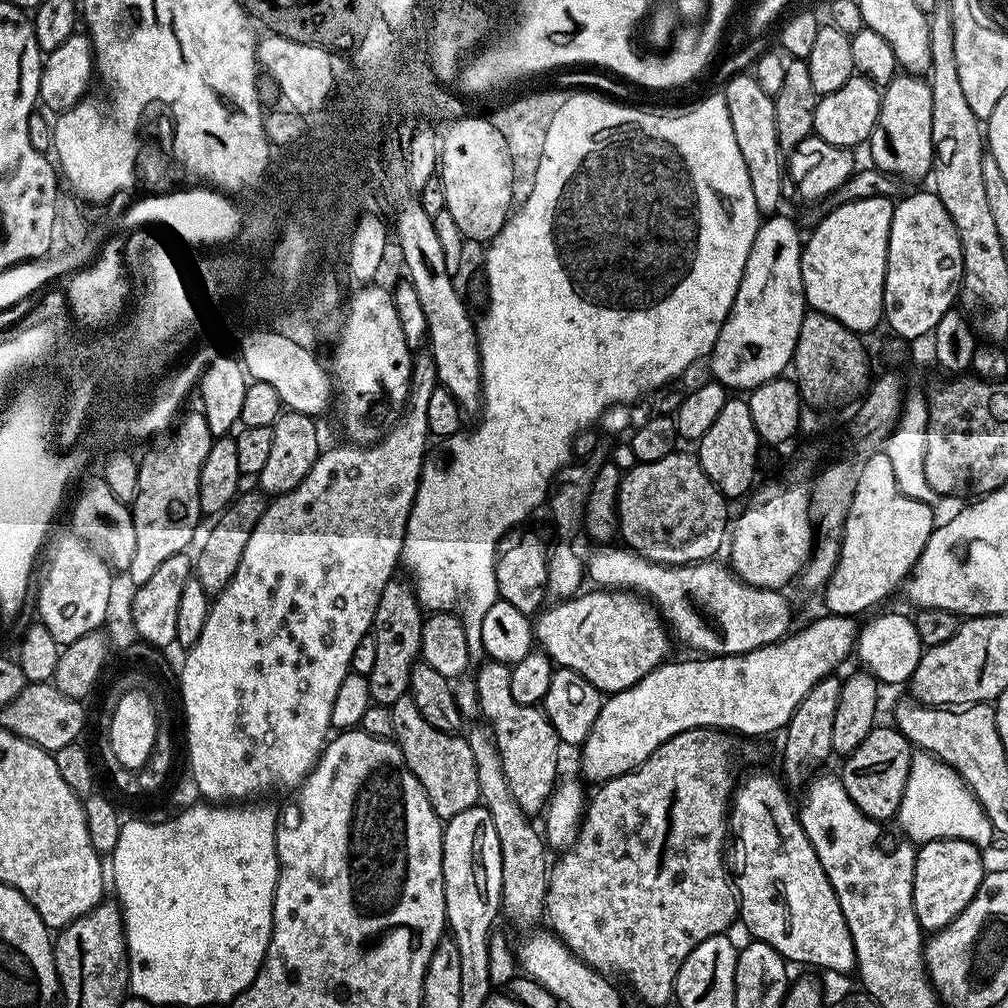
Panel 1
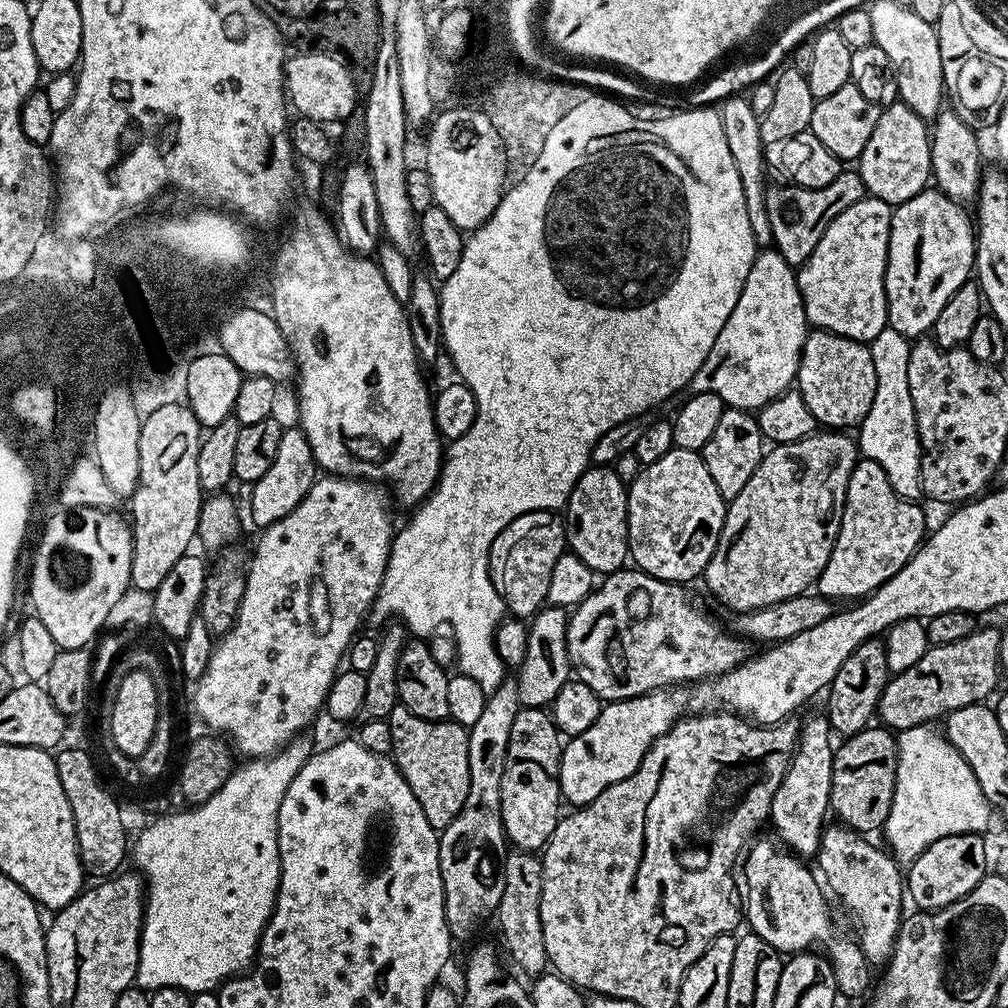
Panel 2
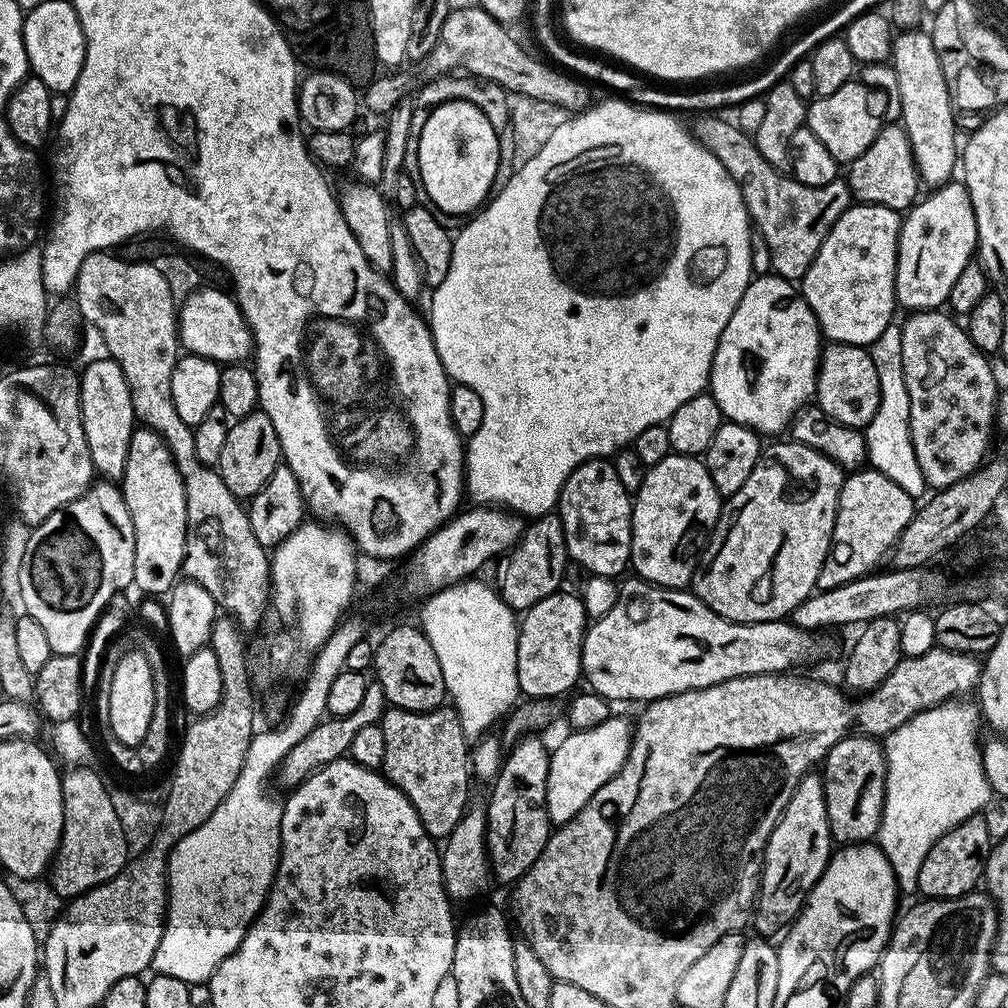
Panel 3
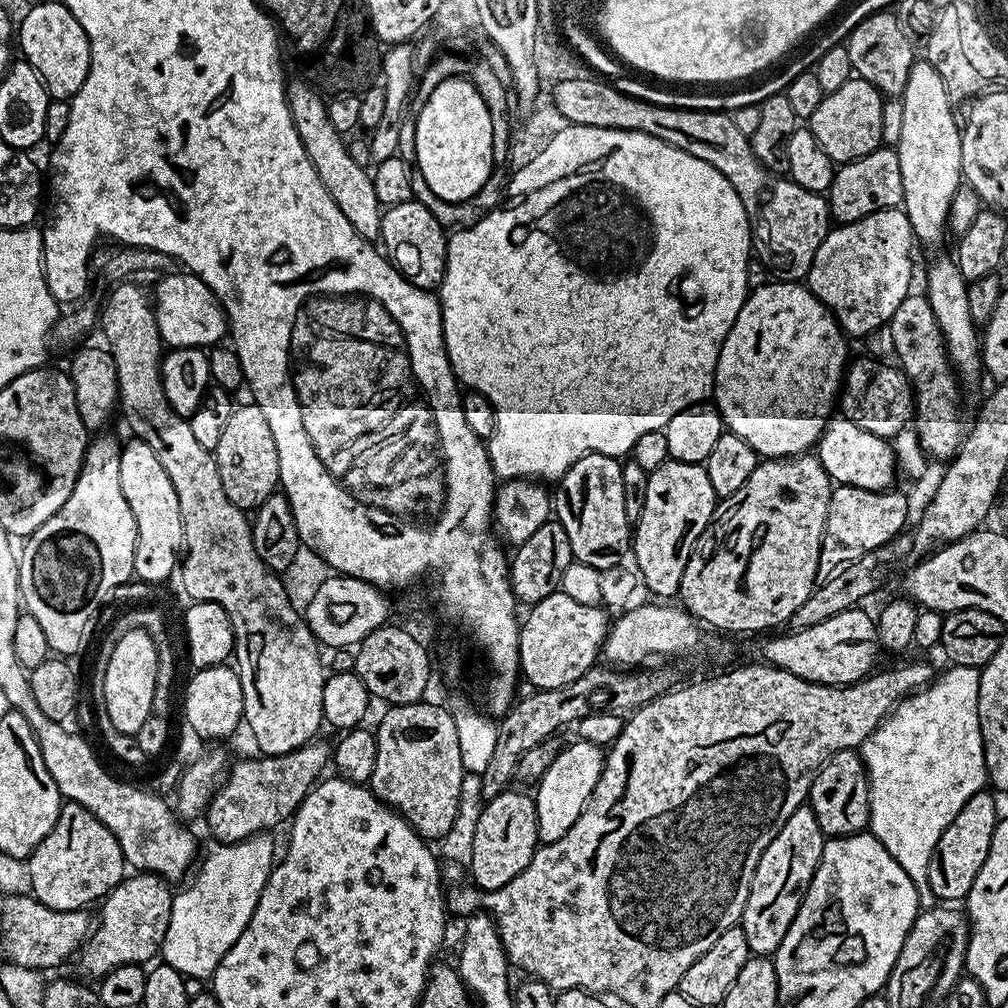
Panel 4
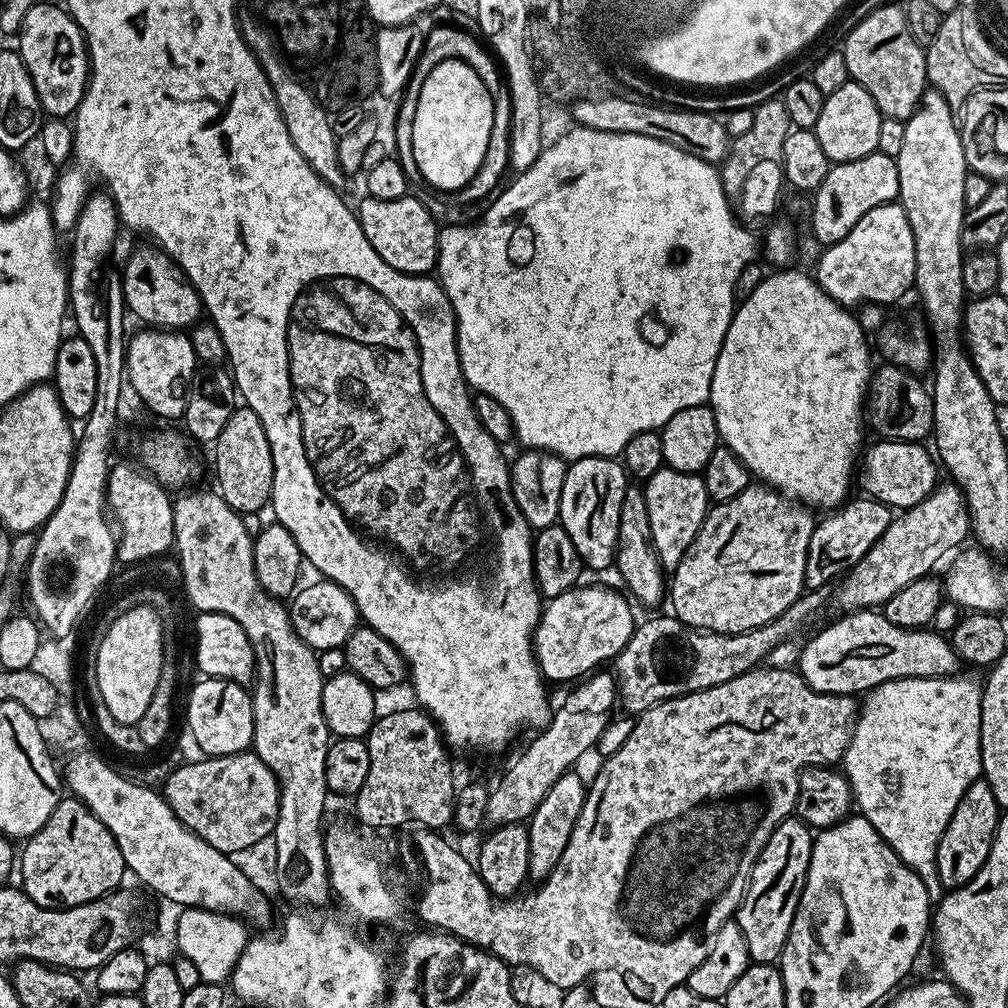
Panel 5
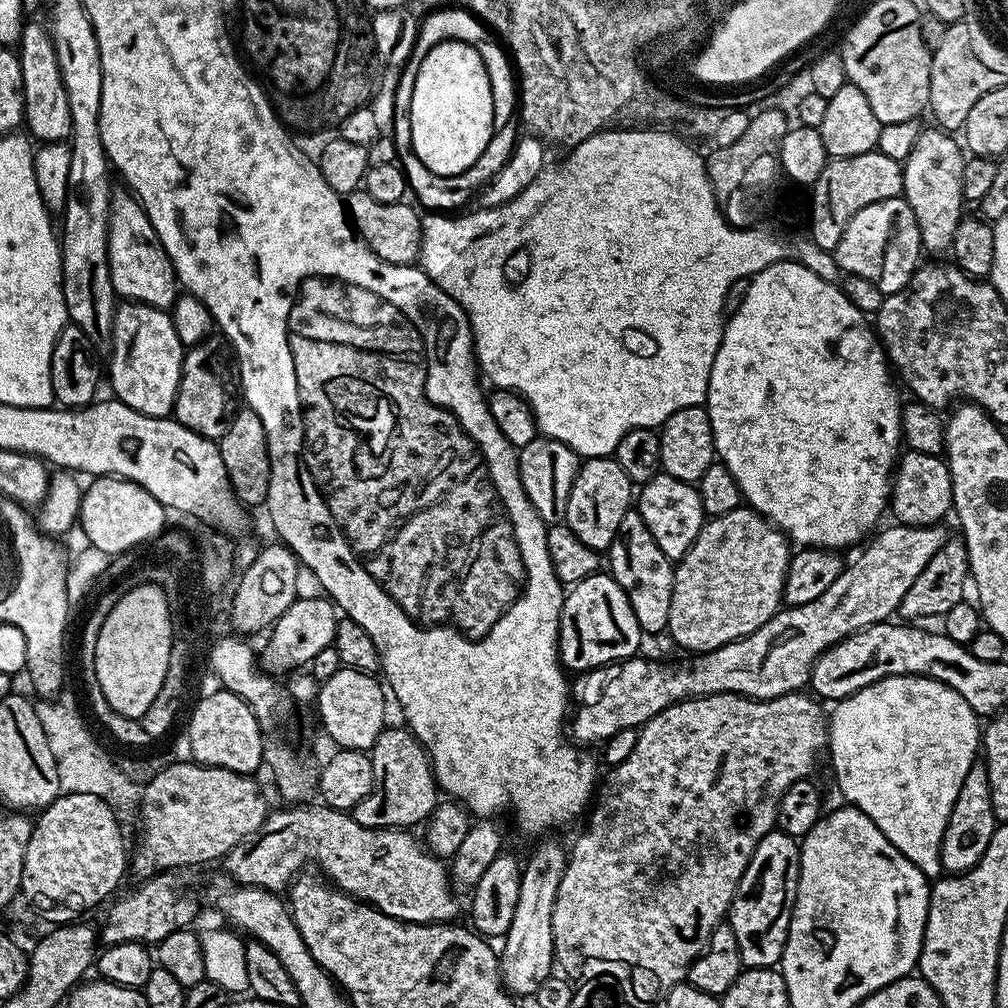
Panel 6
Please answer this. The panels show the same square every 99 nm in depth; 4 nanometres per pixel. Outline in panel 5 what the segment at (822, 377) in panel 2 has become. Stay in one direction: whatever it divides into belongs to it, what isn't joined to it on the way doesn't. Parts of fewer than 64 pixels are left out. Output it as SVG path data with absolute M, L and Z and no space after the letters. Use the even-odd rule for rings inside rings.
M881 363L873 371L868 381L866 397L866 420L877 433L877 437L886 440L910 441L919 443L933 433L933 400L931 391L919 381L915 373L898 367L897 364Z

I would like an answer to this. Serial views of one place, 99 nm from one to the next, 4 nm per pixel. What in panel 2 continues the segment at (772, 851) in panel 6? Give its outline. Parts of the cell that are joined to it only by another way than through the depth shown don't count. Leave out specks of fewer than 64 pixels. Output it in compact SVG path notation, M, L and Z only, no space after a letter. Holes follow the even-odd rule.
M827 715L812 716L804 725L801 723L796 750L792 753L782 784L774 794L770 824L776 827L775 839L787 851L801 858L815 857L820 848L820 835L826 827L824 818L830 814L834 778L834 743L831 739Z

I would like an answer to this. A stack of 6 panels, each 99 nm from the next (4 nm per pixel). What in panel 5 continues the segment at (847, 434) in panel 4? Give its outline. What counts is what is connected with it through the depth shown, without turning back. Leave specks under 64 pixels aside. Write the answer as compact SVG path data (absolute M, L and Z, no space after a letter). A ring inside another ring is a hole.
M883 438L875 441L877 444L872 449L865 451L862 456L862 464L864 468L864 484L868 487L867 495L878 503L886 504L892 510L903 510L918 506L918 502L922 502L930 493L938 486L936 480L936 468L938 472L938 464L934 459L933 453L927 452L923 443L912 443L910 441L886 440Z

